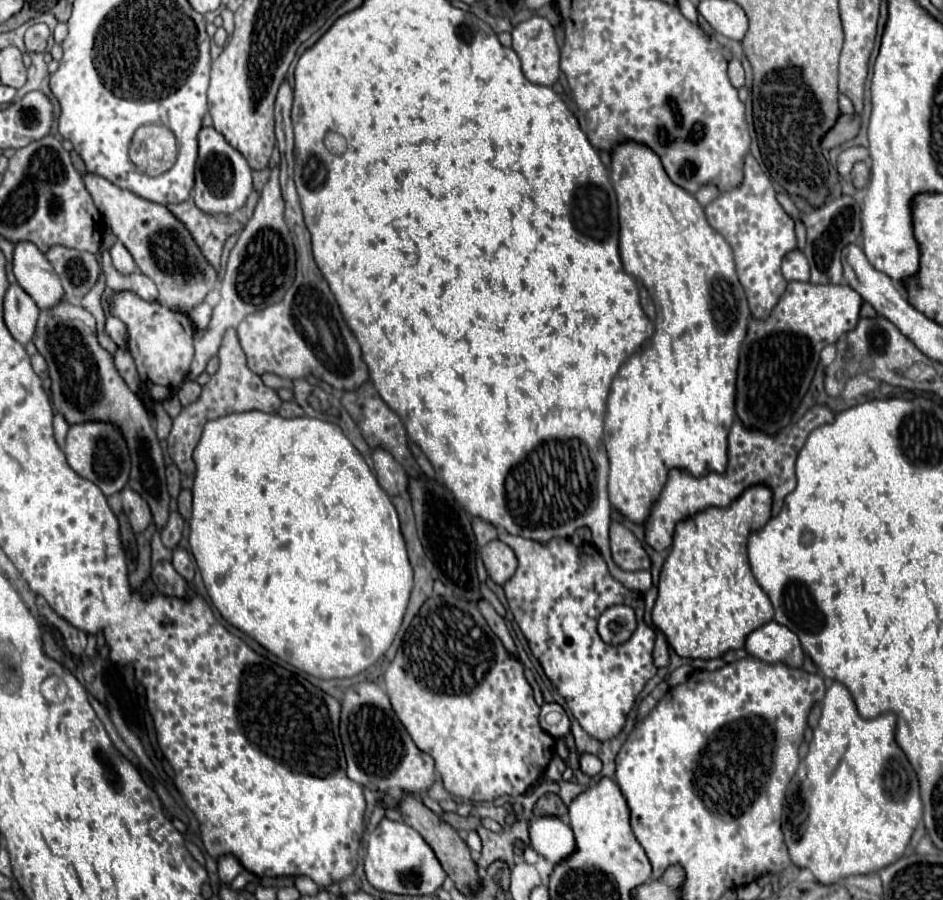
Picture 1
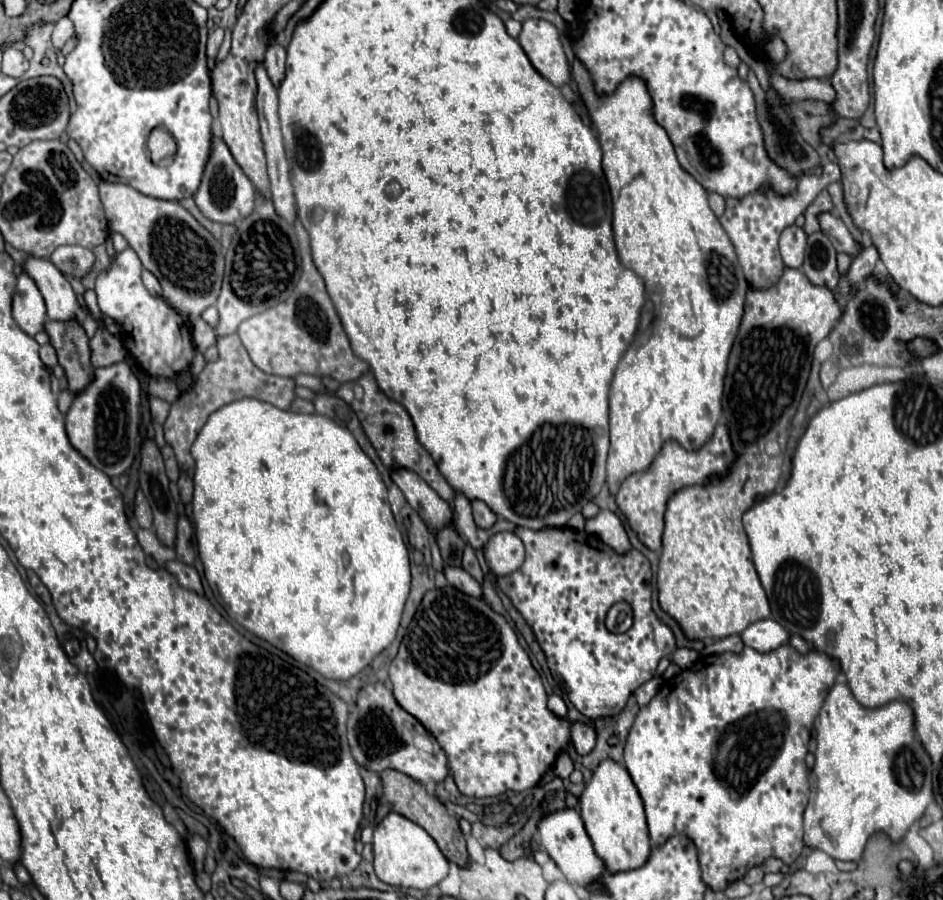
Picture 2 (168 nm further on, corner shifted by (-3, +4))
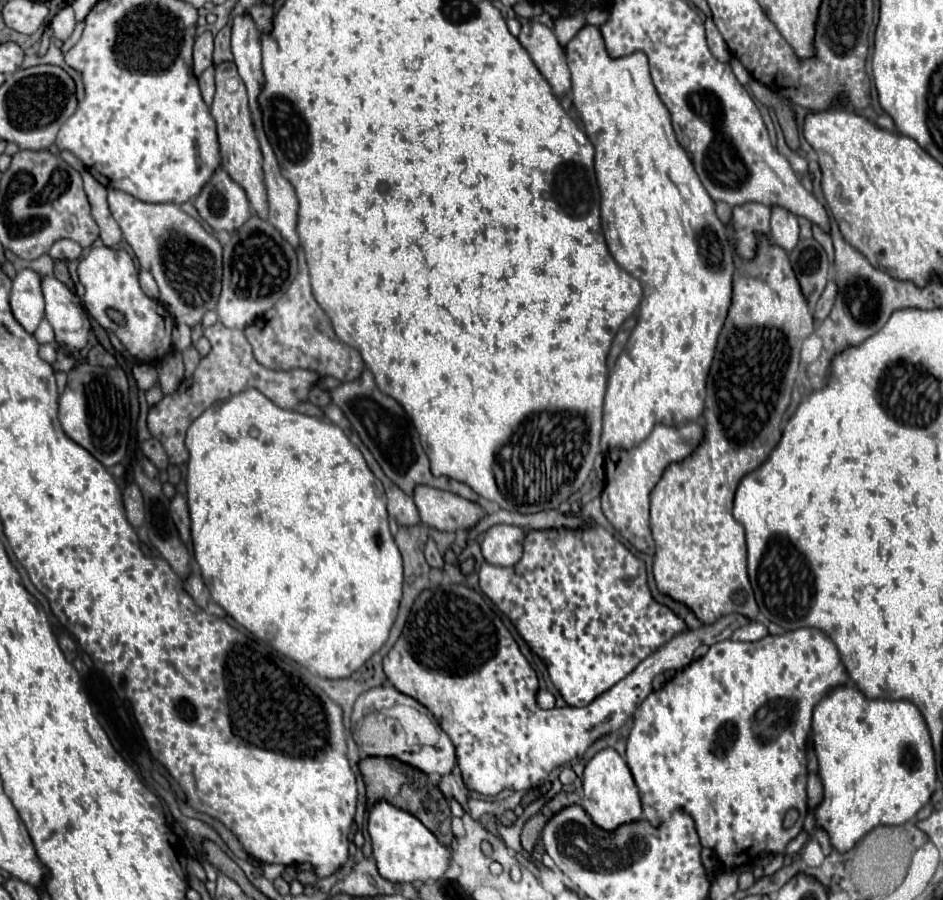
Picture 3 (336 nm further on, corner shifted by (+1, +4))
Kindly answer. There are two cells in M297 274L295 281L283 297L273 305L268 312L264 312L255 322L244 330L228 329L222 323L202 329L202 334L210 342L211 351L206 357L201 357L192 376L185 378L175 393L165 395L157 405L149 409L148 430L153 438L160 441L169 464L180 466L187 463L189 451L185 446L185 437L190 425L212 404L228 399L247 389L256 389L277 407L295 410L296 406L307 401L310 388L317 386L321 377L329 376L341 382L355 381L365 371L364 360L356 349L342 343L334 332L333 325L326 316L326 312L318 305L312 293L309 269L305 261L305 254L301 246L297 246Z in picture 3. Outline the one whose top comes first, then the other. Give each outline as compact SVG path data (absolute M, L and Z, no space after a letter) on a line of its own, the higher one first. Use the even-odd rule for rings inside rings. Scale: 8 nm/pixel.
M297 246L296 250L298 269L295 281L268 312L264 312L243 330L244 336L252 346L254 359L273 371L304 369L321 377L334 377L341 382L355 381L365 371L364 360L356 349L338 339L330 319L312 293L303 248Z
M222 323L202 329L202 334L210 342L211 351L201 357L192 376L185 378L175 393L165 395L157 405L149 409L148 430L153 438L160 441L169 464L180 466L187 463L189 451L185 446L185 437L190 425L212 404L228 399L247 389L256 389L277 407L295 410L296 406L307 401L310 388L317 386L321 376L304 369L273 371L260 365L254 359L252 346L244 336L243 330L228 329Z

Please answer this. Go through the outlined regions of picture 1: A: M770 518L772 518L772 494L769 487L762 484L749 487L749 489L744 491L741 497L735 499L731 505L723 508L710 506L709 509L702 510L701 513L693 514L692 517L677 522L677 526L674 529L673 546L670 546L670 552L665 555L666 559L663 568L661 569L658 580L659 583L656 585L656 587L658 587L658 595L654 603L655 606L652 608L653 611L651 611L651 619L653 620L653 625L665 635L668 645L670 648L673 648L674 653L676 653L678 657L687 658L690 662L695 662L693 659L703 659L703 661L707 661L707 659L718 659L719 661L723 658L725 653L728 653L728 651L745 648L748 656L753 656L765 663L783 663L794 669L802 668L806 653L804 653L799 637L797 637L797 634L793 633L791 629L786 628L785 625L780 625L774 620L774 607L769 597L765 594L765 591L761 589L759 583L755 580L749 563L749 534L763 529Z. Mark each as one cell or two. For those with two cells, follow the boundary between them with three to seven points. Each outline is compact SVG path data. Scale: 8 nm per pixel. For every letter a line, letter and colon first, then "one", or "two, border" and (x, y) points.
A: two, border (773, 620), (769, 620), (755, 628), (746, 637), (745, 647)

